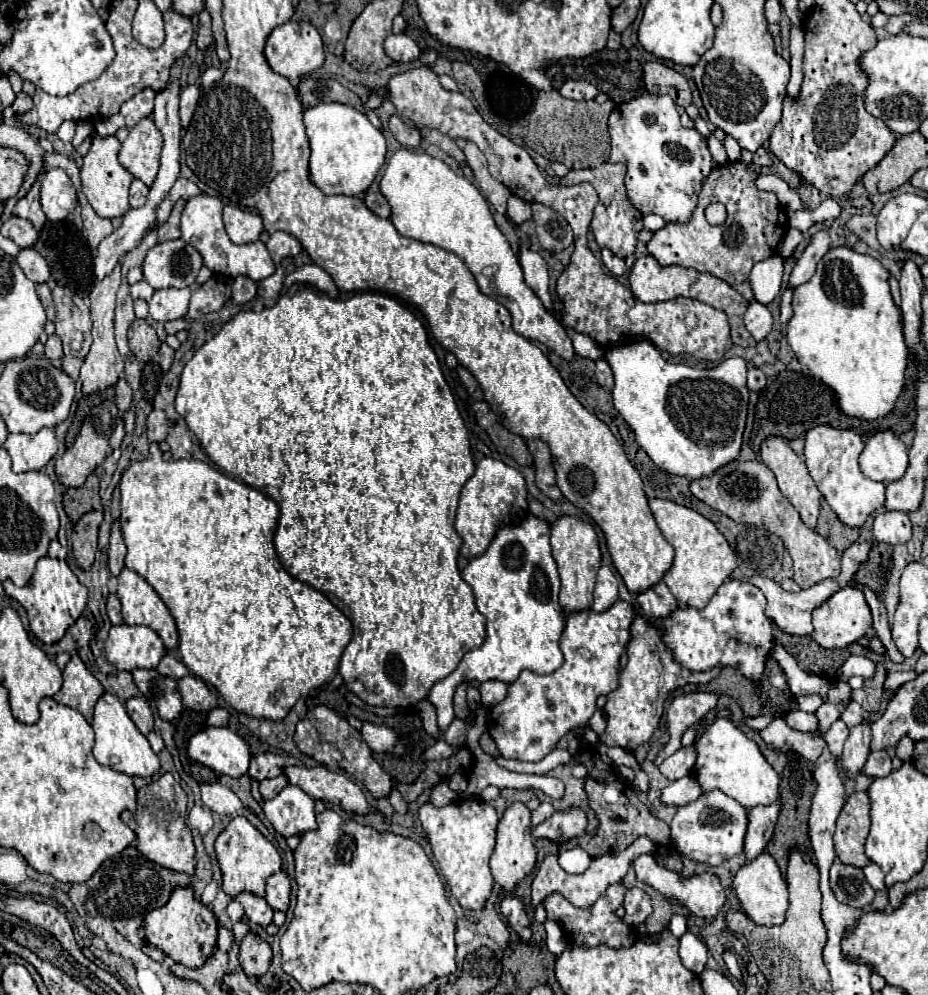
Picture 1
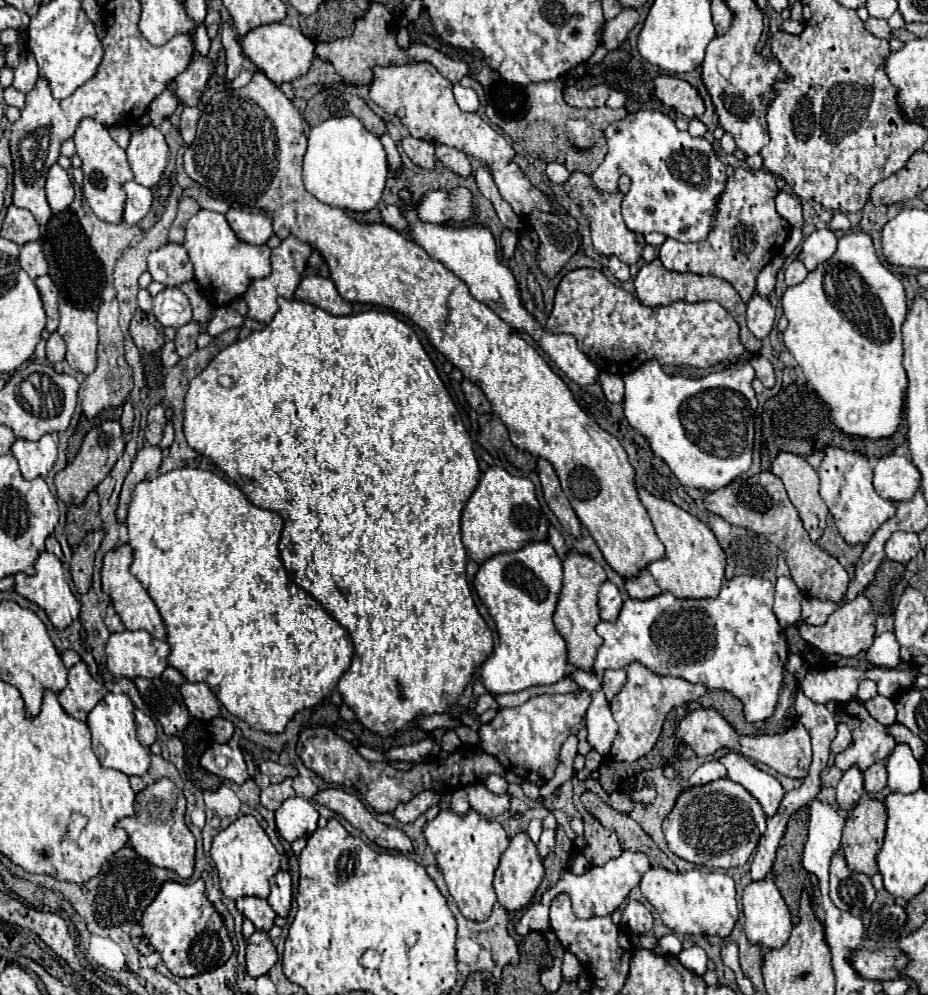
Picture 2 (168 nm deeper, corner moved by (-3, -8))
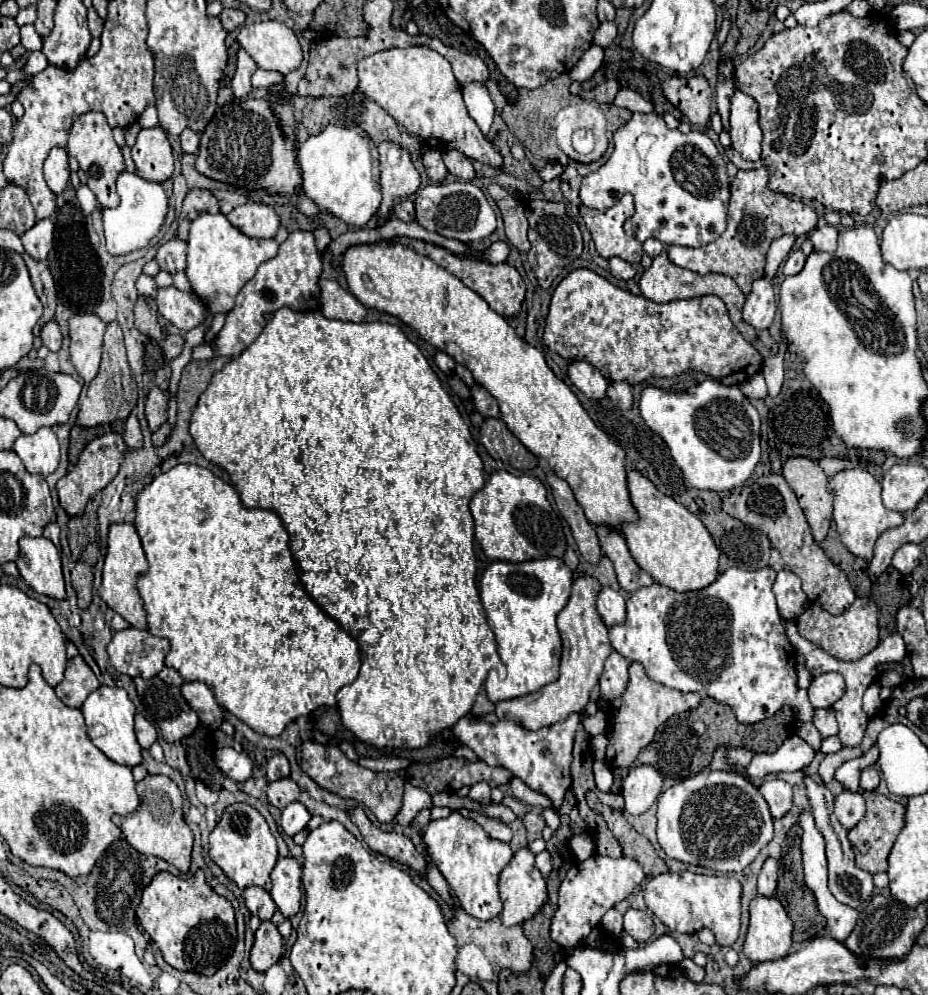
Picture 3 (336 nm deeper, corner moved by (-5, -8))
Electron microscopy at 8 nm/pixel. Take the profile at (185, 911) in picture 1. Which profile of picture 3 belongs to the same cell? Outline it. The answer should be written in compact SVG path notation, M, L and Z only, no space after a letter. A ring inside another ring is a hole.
M202 869L188 879L168 871L158 873L144 889L136 917L152 943L162 951L164 961L178 971L214 975L230 959L236 945L234 909L228 899L208 887Z

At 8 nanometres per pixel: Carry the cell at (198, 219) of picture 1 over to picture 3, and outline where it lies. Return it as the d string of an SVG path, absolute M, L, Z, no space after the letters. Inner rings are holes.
M204 213L204 215L198 215L198 219L194 219L192 225L190 225L190 239L188 239L188 251L186 251L186 259L188 259L186 275L188 275L190 283L192 283L194 293L200 297L200 301L212 313L228 313L234 307L236 295L240 293L244 283L250 281L256 275L256 269L264 261L270 261L276 253L278 253L278 243L274 239L252 239L252 237L246 237L244 233L240 233L236 227L230 225L226 215L222 215L222 213L216 213L216 215Z

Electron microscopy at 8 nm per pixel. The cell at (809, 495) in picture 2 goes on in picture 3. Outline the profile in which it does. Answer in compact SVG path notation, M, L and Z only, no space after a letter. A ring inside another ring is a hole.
M790 457L782 465L782 475L798 497L814 541L820 543L832 523L832 493L828 491L828 477L818 463L808 457Z

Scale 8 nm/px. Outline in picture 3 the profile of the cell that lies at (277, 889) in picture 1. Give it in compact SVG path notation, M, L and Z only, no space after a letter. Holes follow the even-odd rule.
M292 857L278 859L274 871L270 873L272 879L270 895L278 905L278 911L286 919L296 915L300 909L300 877L302 877L302 865Z

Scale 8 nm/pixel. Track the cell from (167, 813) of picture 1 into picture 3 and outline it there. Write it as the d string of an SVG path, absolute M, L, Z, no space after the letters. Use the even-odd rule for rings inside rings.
M148 775L140 783L136 783L136 793L140 797L140 805L130 815L114 815L112 821L120 827L126 841L142 855L154 855L170 865L174 865L180 873L188 873L190 869L190 853L194 835L182 817L182 795L172 779L166 775Z

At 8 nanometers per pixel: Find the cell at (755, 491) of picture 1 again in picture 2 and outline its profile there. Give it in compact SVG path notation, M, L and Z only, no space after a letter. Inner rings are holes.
M762 471L752 477L740 477L740 479L732 481L728 487L706 493L704 505L708 511L720 515L728 523L750 529L754 533L760 533L768 541L778 545L778 549L782 551L782 555L790 567L790 575L792 575L794 583L800 587L800 591L804 595L816 597L822 601L832 601L832 603L840 603L842 597L846 595L848 573L834 557L830 557L816 543L810 541L810 537L798 517L798 511L794 509L792 501L788 499L782 481L774 473Z

